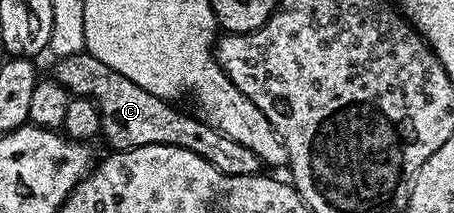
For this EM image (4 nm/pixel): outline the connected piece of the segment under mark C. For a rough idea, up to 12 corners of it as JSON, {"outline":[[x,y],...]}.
{"outline":[[88,52],[51,70],[99,108],[114,151],[174,146],[224,174],[262,173],[251,148],[176,110]]}

